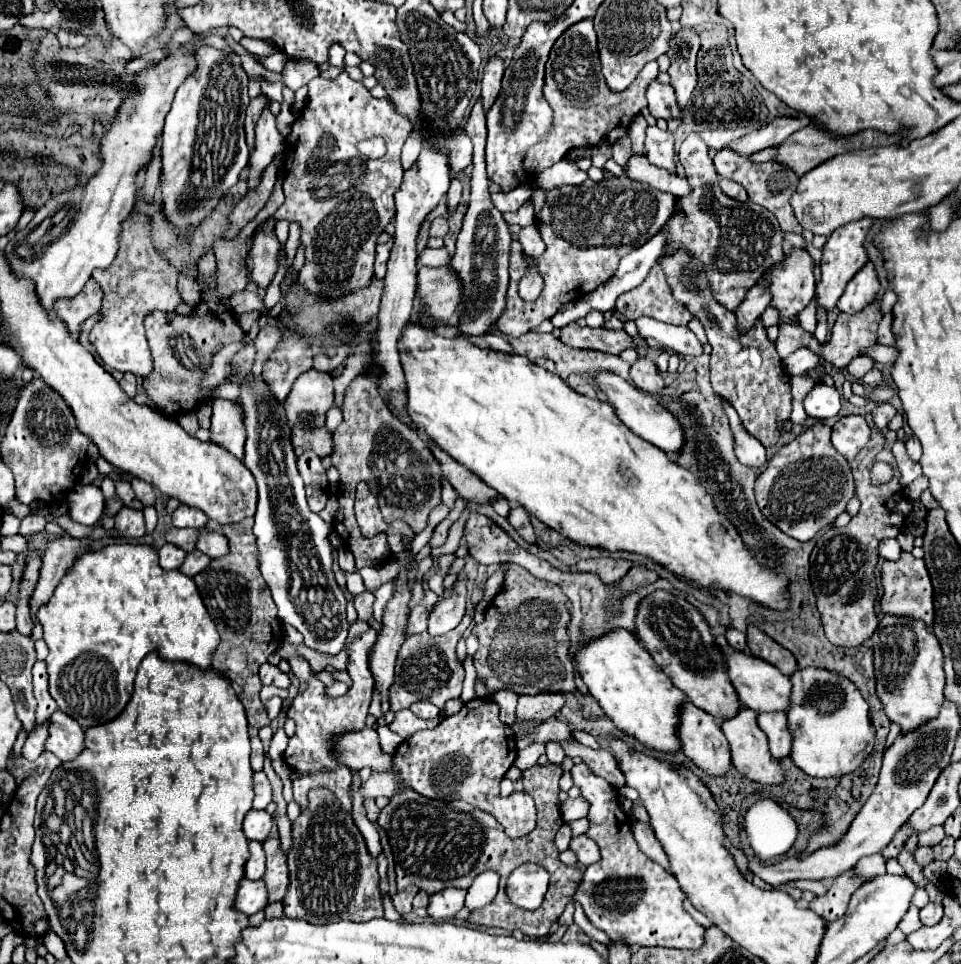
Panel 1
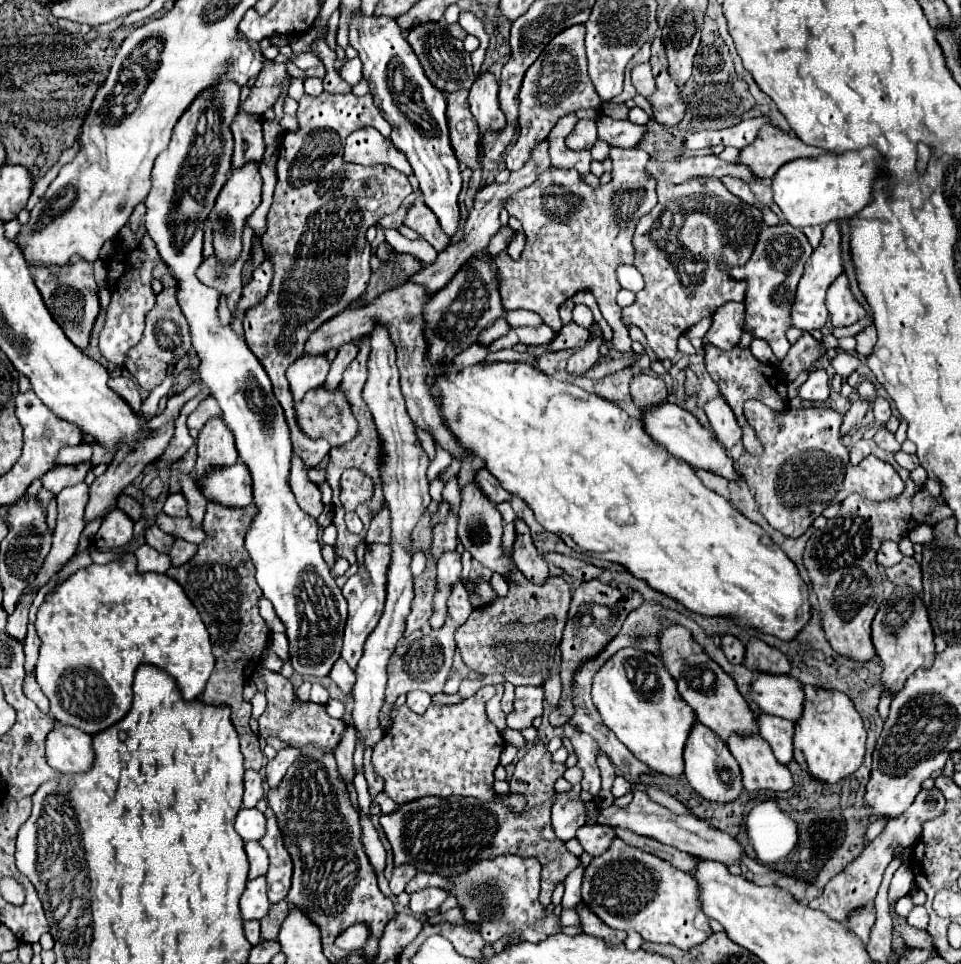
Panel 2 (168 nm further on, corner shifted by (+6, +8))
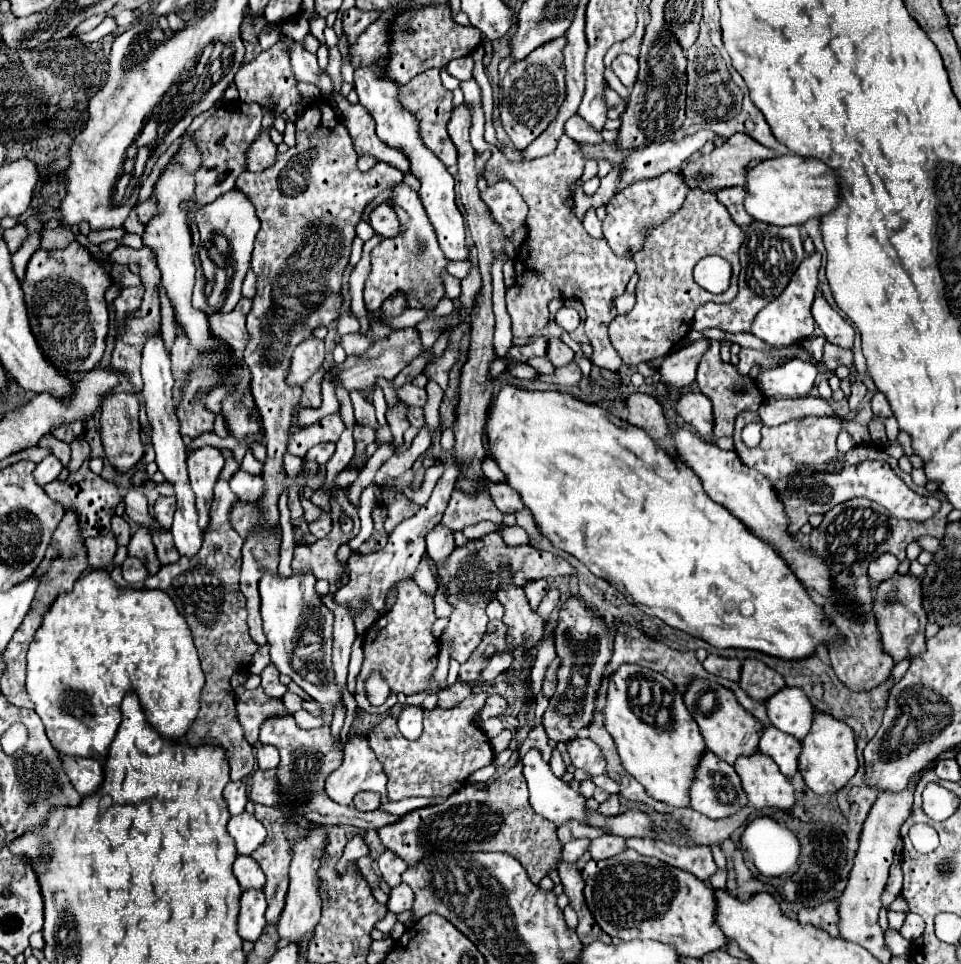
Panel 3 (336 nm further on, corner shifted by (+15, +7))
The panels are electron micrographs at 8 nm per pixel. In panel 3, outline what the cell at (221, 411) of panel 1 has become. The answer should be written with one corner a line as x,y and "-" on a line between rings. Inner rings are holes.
203,446
193,450
187,456
189,466
189,480
191,488
197,498
197,512
199,512
199,526
201,530
207,528
209,522
209,508
213,500
213,484
217,476
221,474
221,468
225,466
225,458
219,448
215,446

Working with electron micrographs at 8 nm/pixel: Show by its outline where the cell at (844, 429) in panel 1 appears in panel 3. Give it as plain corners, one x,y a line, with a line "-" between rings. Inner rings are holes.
853,380
851,382
851,396
849,396
849,408
851,410
857,410
857,406
863,402
863,398
865,398
865,394
867,394
867,388
861,384
861,382
857,382
857,380

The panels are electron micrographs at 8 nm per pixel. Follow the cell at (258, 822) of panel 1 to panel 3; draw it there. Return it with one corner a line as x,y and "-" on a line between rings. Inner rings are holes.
249,812
231,816
229,824
227,824
227,832
235,840
239,854
251,854
257,846
263,844
265,836
267,836
261,822

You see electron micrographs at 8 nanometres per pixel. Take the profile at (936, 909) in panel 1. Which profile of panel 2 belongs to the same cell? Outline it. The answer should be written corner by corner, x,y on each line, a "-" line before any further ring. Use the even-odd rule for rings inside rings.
914,907
912,913
908,915
908,923
912,927
916,927
916,929
926,929
926,925
928,925
928,913
926,913
926,909
924,907

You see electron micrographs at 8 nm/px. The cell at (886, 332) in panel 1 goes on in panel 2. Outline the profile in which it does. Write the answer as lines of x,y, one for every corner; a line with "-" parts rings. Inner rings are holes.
868,325
856,335
856,349
858,349
856,353
862,357
868,357
870,351
874,349
874,343
876,343
876,331
874,331
874,325

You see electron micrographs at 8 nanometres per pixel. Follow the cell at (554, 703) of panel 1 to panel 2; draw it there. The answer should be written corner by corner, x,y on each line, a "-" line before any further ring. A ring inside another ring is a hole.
552,675
552,677
544,683
544,699
548,701
548,705
554,707
554,705
558,703
560,691
562,691
562,687
560,687
560,677
558,677
558,675

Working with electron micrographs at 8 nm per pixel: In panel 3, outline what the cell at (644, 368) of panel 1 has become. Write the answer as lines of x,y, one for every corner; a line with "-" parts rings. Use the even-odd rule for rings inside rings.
635,392
635,394
627,396
625,406
629,410
629,418
627,418
629,424
643,428
653,440
661,440
667,436
669,426
665,422
663,408
653,396

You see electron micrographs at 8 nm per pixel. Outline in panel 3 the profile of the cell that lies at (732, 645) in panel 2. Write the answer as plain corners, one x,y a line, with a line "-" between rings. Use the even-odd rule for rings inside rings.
709,654
703,660
703,666
707,672
735,680
735,682
739,680
739,674
741,674
741,660
737,660
737,658
723,658
717,654

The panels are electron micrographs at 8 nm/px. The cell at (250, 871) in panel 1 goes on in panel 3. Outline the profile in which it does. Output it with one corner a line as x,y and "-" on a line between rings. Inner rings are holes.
239,854
235,858
233,870
235,870
235,876
237,876
243,890
247,890
247,888
263,888
265,876
261,872
261,866
251,856
241,856

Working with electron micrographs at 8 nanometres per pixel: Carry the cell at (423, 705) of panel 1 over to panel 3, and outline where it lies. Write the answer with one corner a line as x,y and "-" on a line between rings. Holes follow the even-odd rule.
403,706
401,712
399,712
399,718
397,718
401,734
409,740
419,738
421,730
423,730
421,720
423,720
423,712
421,712
419,706

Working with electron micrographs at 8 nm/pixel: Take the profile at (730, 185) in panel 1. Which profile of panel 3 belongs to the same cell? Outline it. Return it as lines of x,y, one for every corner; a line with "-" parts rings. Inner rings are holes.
731,186
731,188
721,188
721,190
717,190
717,194
715,194
723,204
725,204
725,208
729,210
729,214
731,214
731,218
739,224
739,226
749,226
751,222
753,222
753,218
745,212
745,208
743,208
743,200
745,200
745,190
741,188
741,186

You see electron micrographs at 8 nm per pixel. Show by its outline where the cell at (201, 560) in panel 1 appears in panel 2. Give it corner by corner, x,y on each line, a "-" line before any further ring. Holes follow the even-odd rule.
174,539
174,543
172,543
172,549
170,549
170,559
172,559
172,565
182,565
182,563
186,563
186,561
190,561
192,557
194,557
194,553
196,553
196,545
194,543
188,543
188,541
184,541
184,539

